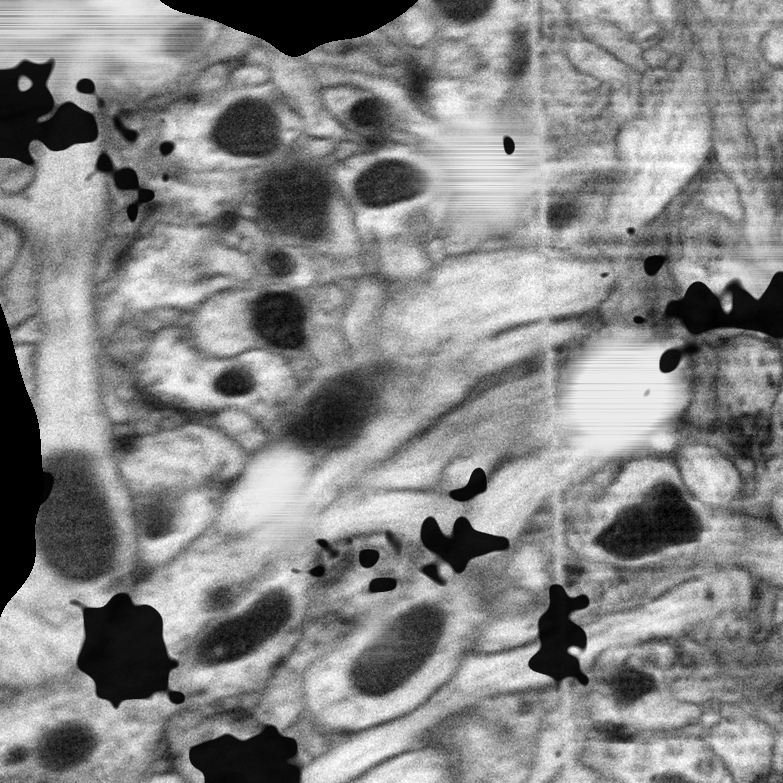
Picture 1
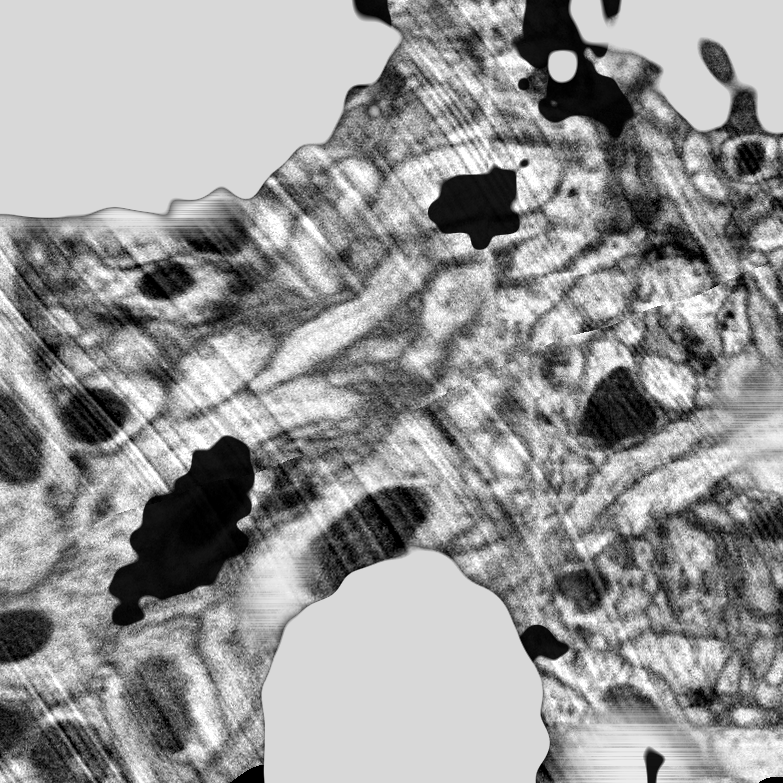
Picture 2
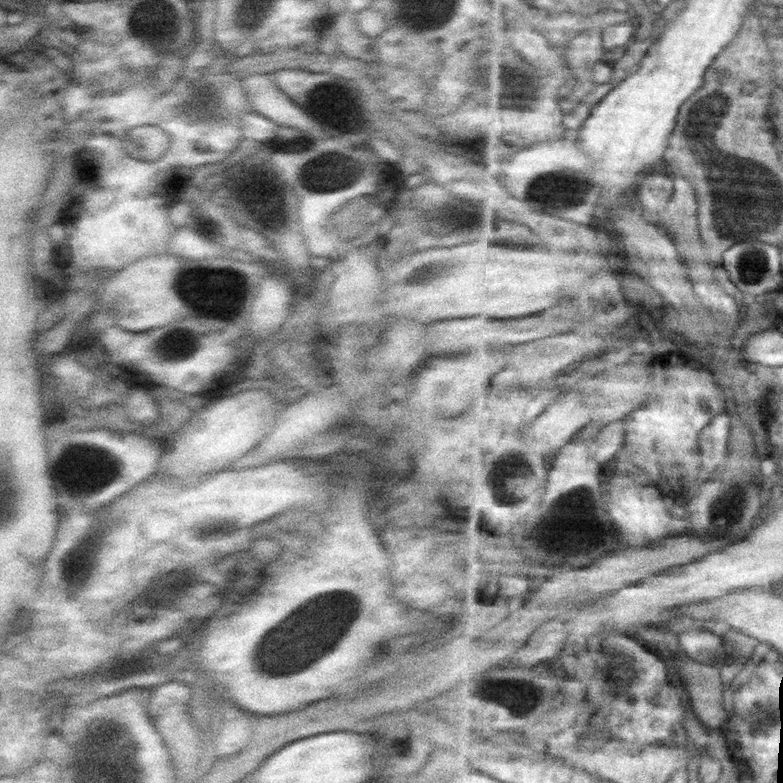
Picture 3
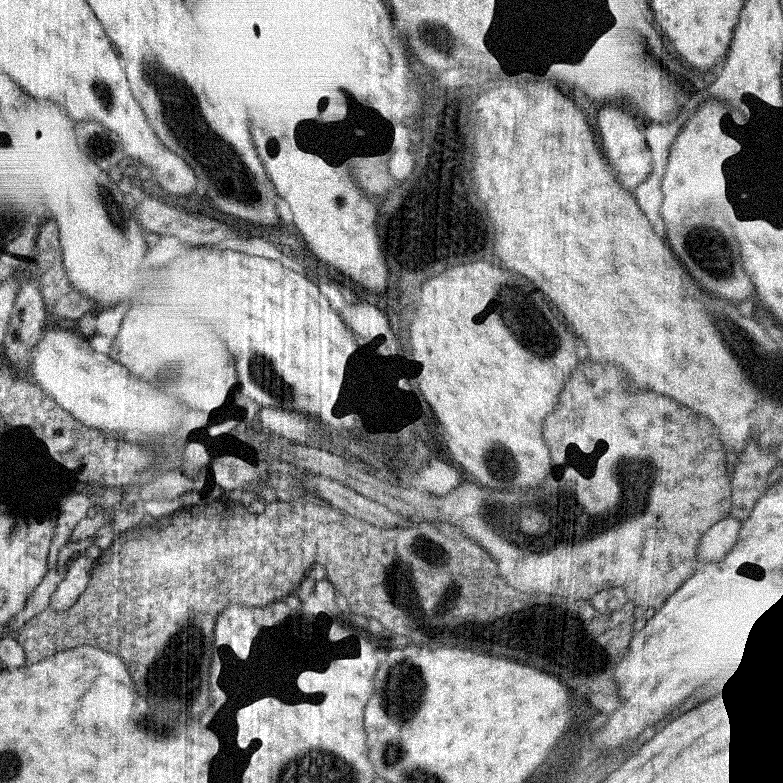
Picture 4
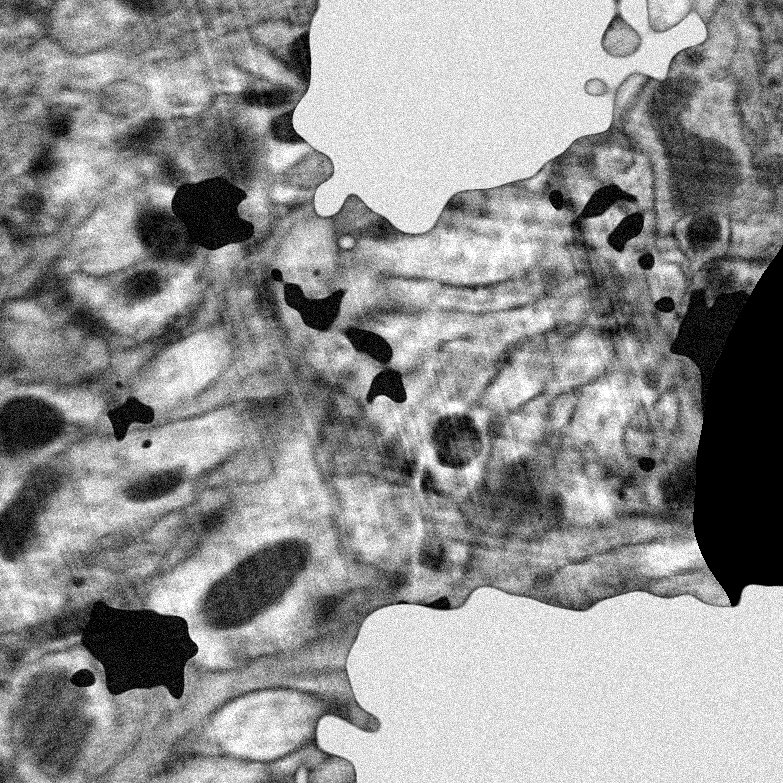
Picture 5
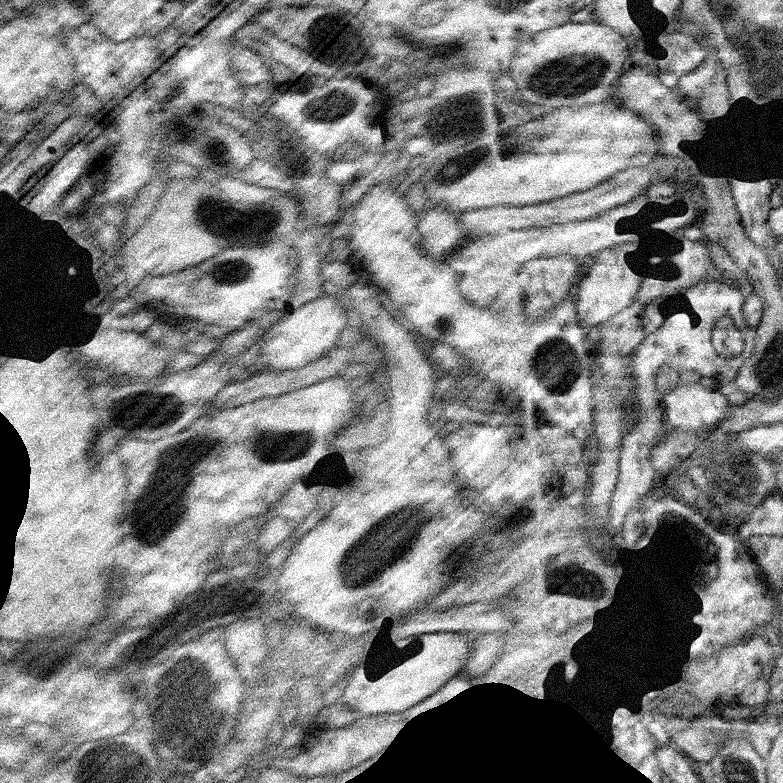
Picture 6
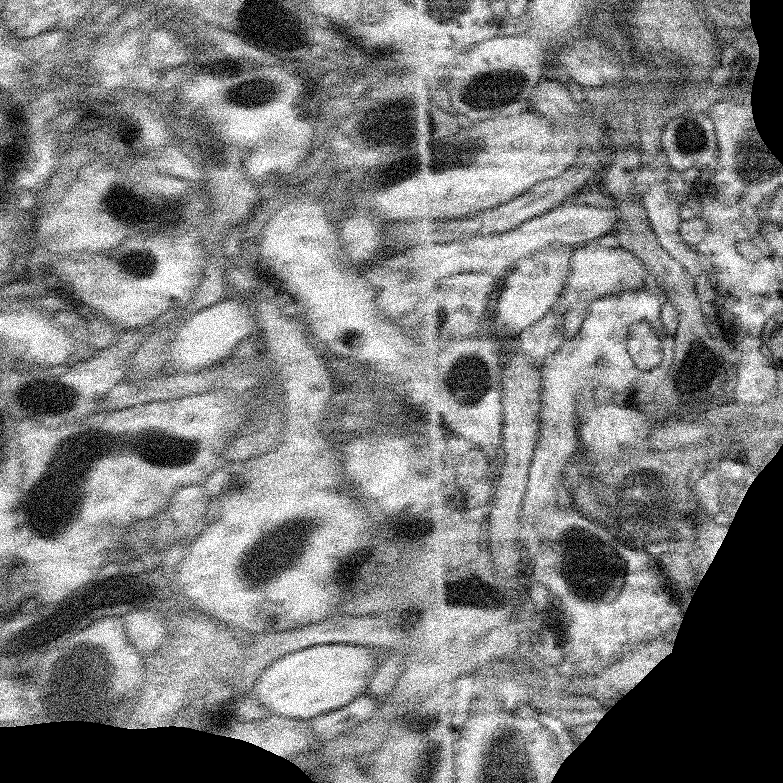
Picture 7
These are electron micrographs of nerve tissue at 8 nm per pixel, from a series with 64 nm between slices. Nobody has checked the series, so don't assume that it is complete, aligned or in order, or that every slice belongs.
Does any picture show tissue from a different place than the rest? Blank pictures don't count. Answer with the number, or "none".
4

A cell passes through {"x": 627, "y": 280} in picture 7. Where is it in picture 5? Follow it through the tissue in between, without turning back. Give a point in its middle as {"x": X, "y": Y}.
{"x": 584, "y": 358}

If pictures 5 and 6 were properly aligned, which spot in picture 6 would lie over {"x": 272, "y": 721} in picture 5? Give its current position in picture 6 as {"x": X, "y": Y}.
{"x": 408, "y": 669}

